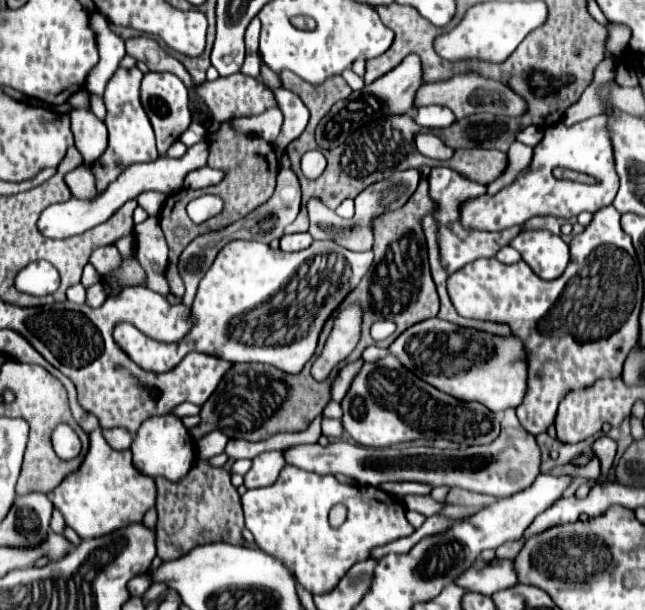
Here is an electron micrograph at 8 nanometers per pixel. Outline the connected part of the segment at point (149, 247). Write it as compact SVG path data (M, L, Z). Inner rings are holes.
M149 216L145 222L135 224L135 260L145 270L145 280L141 286L167 296L169 286L165 280L167 270L167 242L163 238L159 218Z

